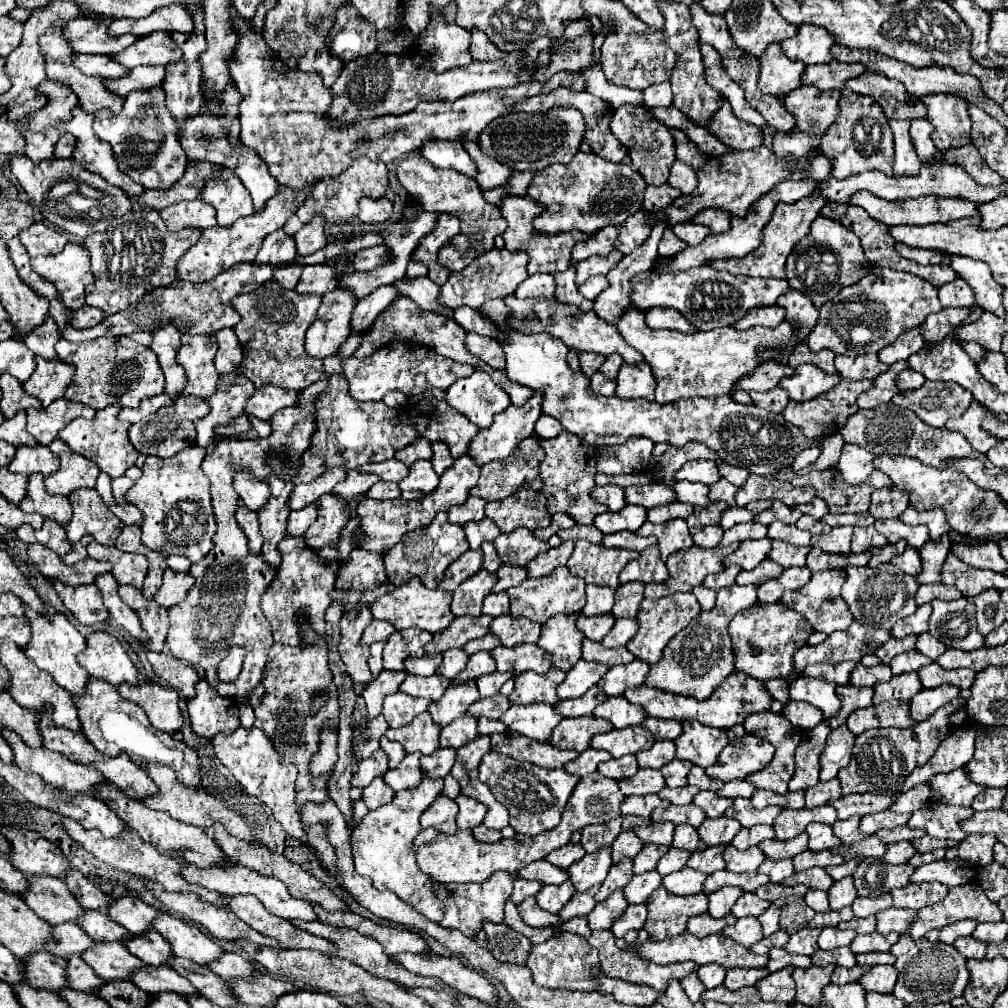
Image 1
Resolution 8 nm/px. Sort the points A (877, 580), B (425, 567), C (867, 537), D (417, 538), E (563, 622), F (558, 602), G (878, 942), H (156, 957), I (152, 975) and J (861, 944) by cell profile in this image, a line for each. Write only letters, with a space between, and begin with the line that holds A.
A
B D
C
E
F
G J
H
I

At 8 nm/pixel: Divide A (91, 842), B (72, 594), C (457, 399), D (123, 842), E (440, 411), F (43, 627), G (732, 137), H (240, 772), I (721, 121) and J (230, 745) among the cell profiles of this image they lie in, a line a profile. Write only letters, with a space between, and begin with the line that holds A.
A D
B
C
E
F
G I
H J

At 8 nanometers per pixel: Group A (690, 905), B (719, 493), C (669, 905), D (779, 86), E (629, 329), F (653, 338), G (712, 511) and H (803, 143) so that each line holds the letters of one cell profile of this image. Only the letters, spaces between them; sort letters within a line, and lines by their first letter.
A C
B
D
E F
G
H

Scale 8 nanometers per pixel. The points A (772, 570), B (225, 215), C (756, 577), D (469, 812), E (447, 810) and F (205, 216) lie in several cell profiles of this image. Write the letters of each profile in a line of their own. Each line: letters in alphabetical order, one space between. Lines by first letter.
A C
B
D
E
F

